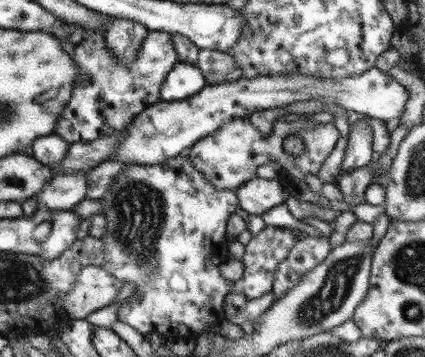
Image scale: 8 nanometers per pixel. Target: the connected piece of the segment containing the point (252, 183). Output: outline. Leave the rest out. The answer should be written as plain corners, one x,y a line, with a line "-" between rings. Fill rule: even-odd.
255,177
235,188
237,206
247,214
260,215
262,212
283,204
289,192
281,185
280,179

